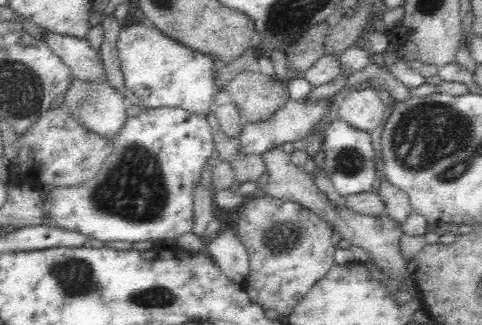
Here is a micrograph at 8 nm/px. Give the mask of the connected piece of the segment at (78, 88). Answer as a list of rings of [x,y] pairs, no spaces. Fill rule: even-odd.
[[[72,78],[72,82],[68,86],[68,90],[64,93],[62,101],[66,105],[68,112],[77,121],[84,123],[90,131],[94,131],[97,135],[113,140],[119,133],[119,130],[126,122],[126,108],[130,105],[126,96],[117,93],[117,91],[107,83],[107,80],[100,84],[93,82],[83,82],[77,78]]]

